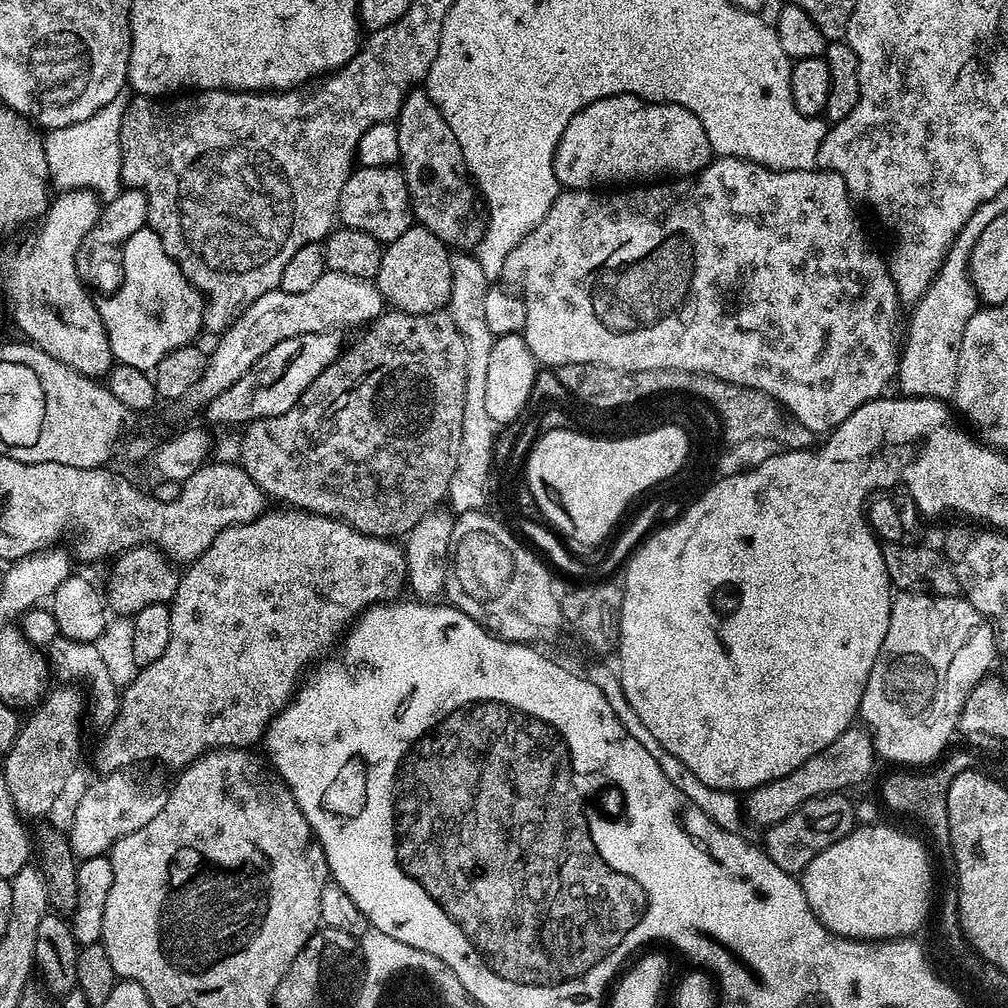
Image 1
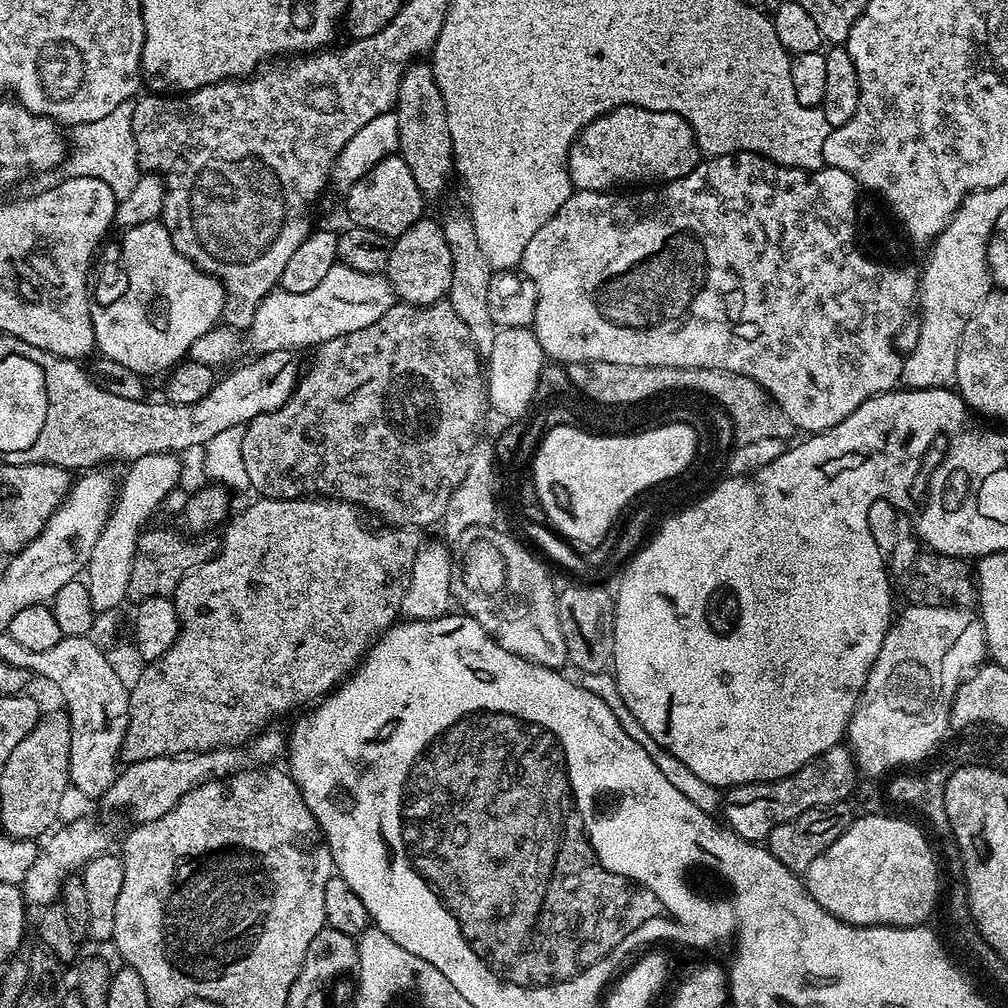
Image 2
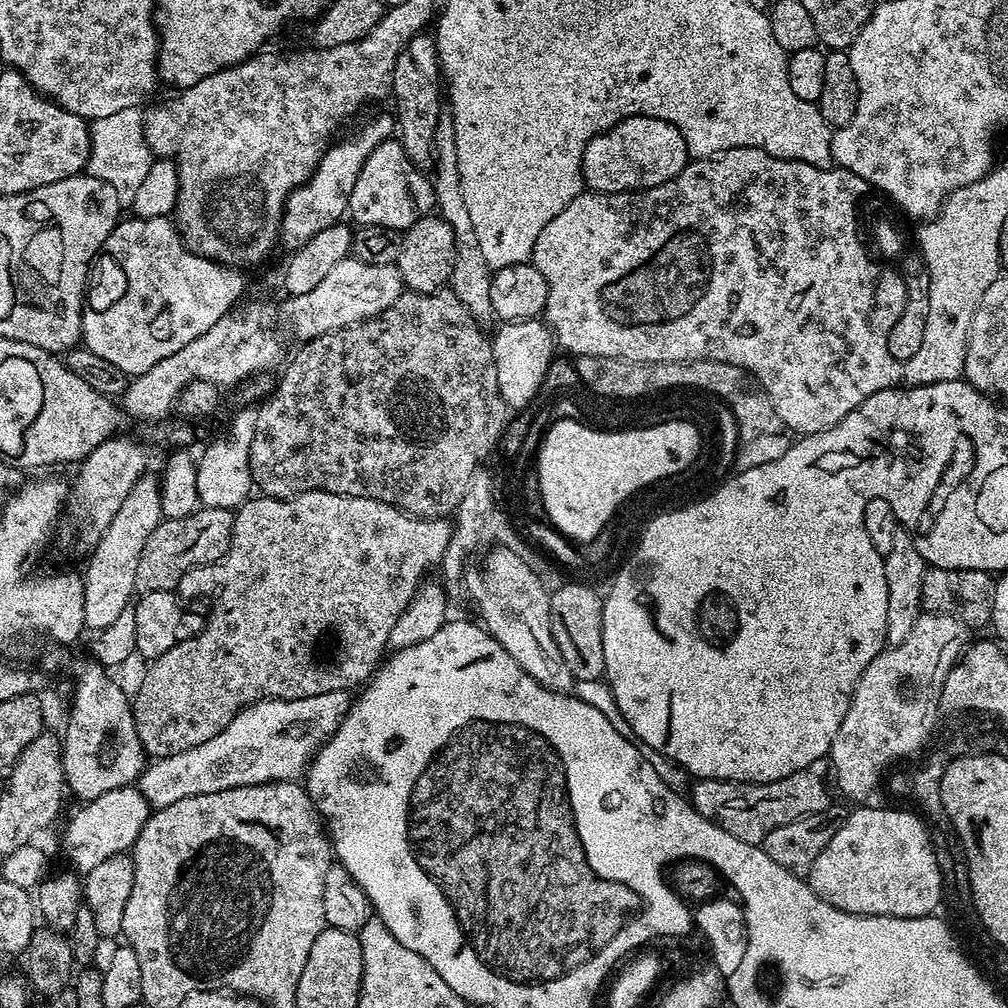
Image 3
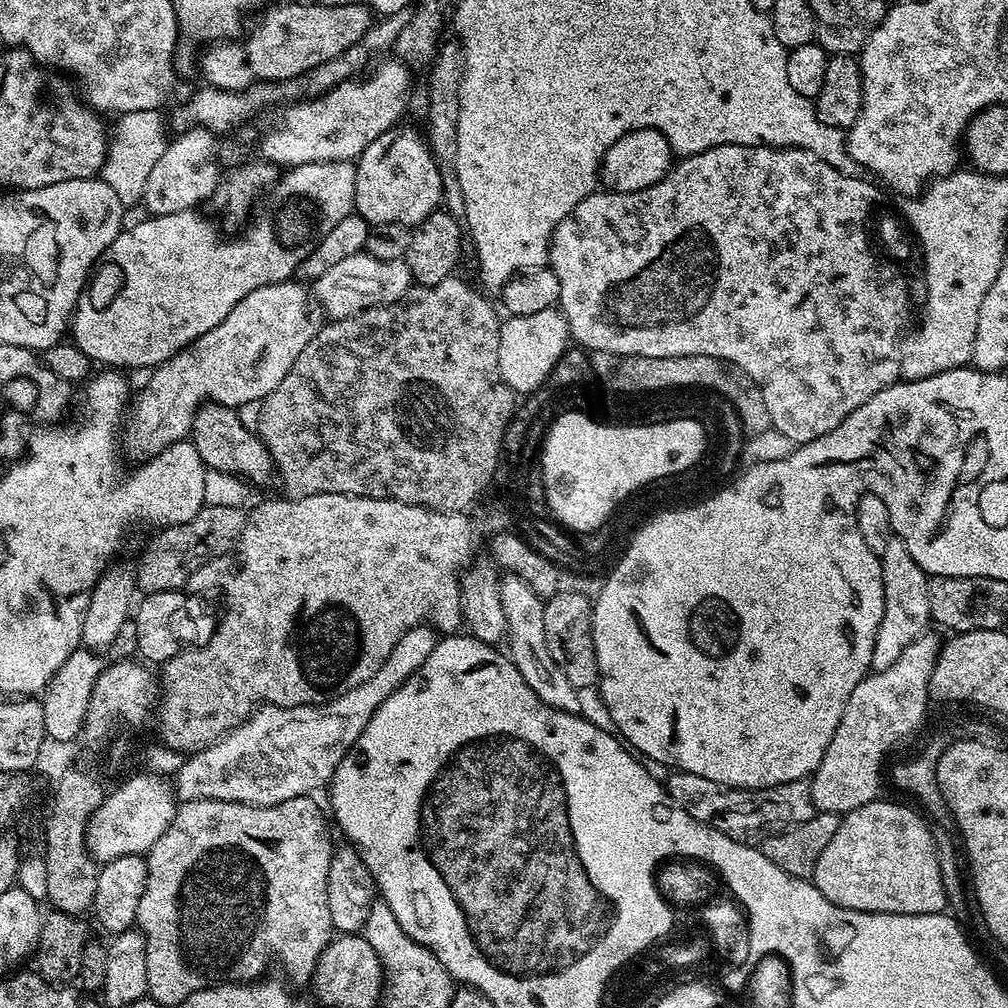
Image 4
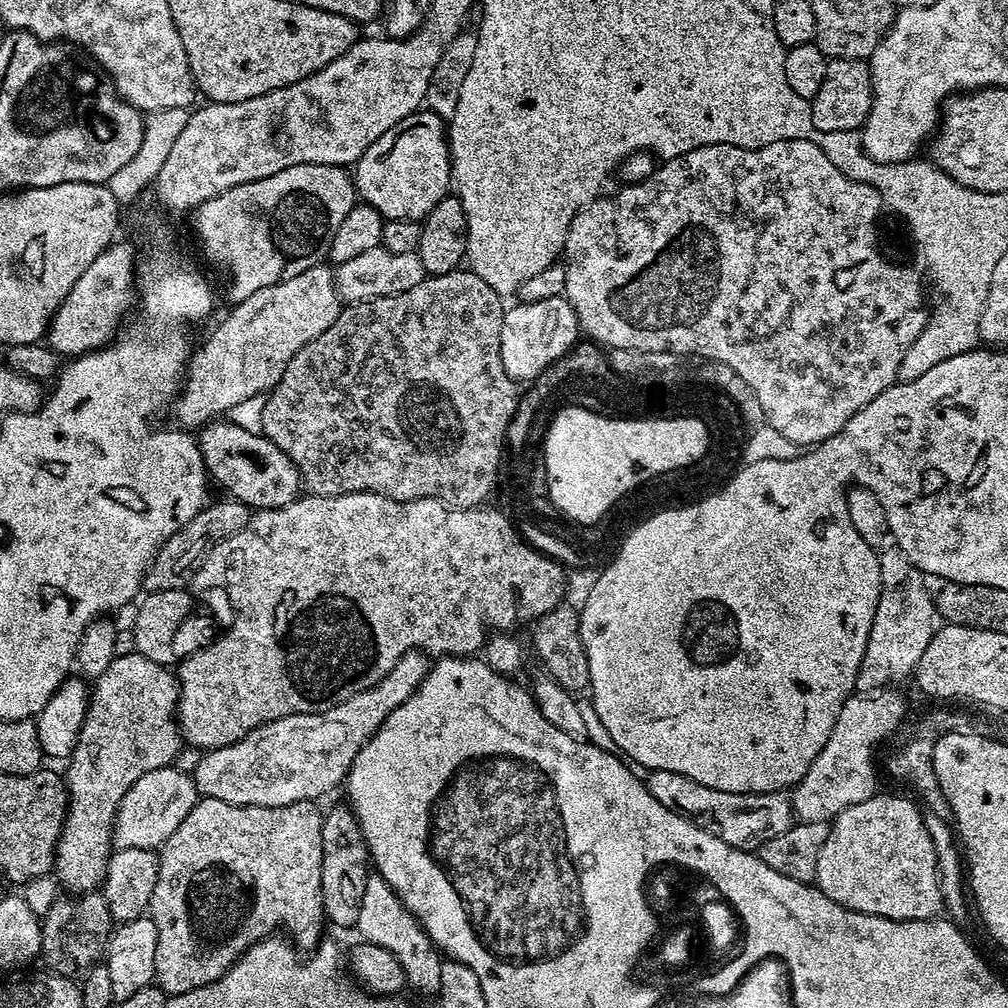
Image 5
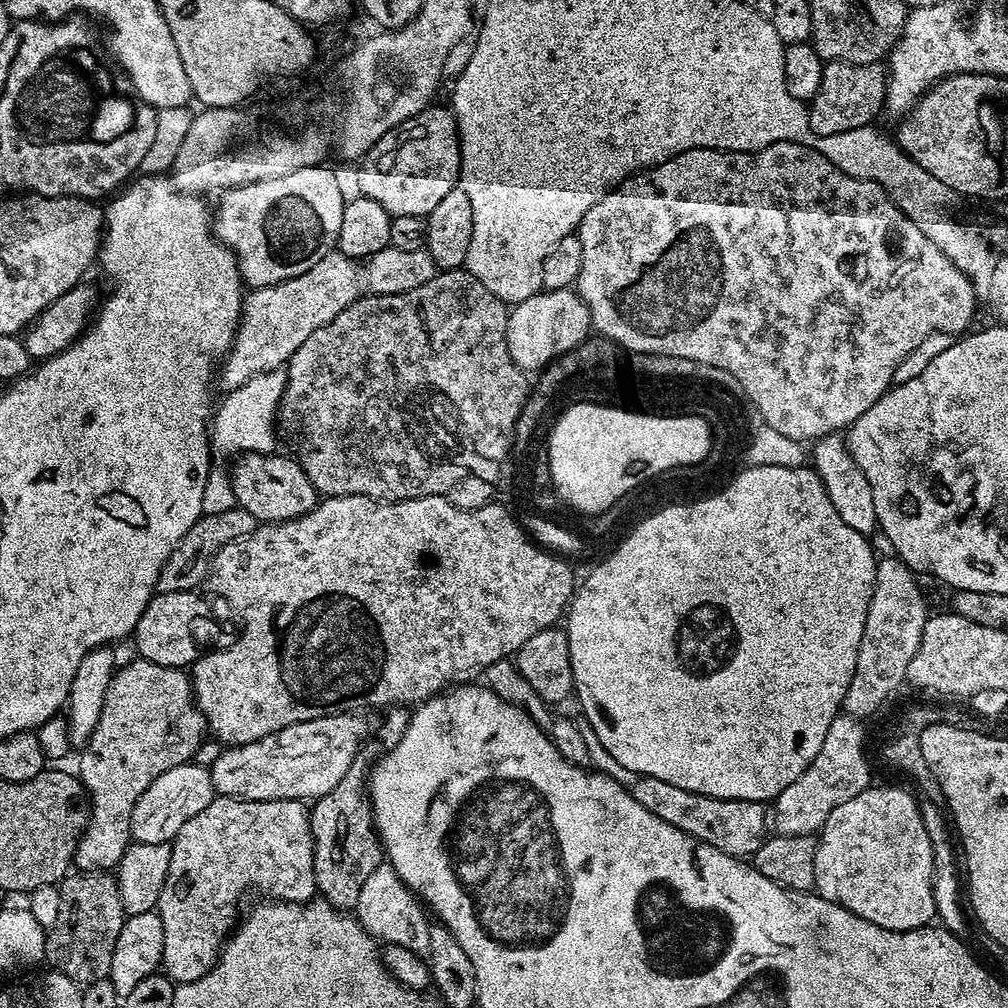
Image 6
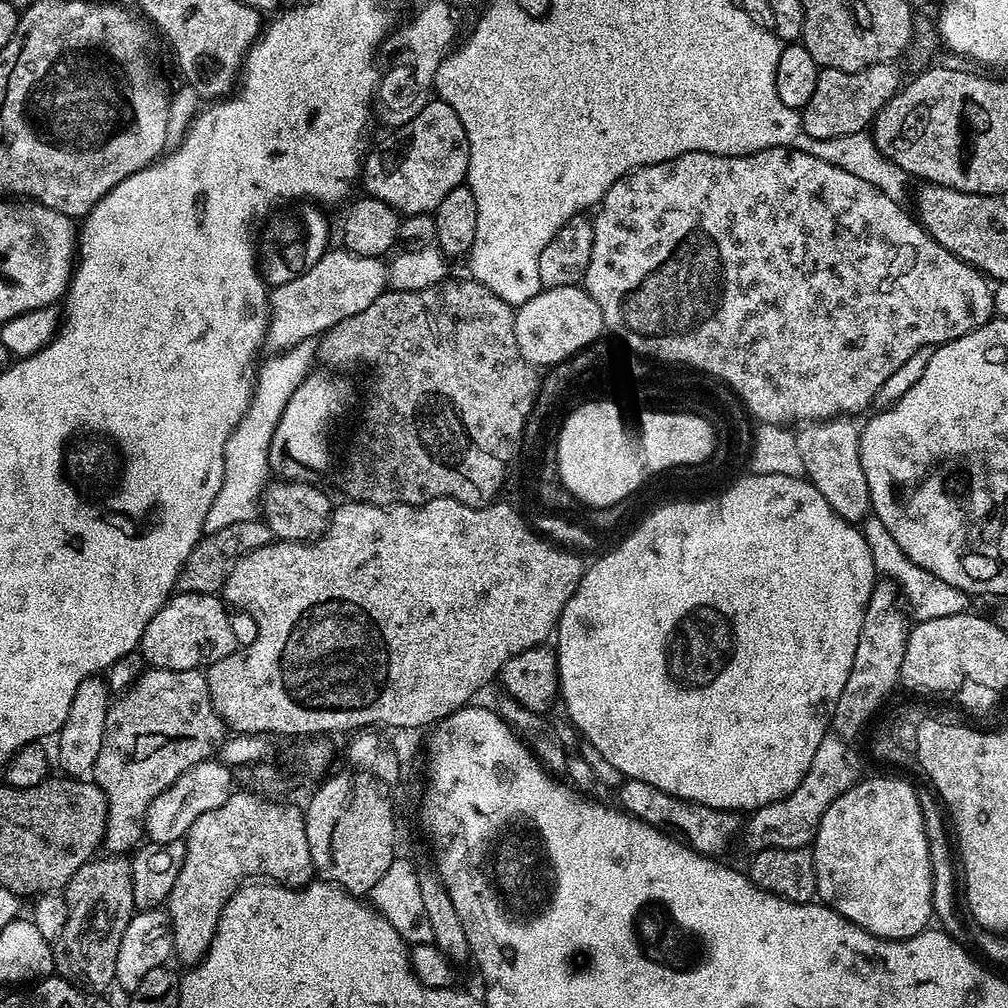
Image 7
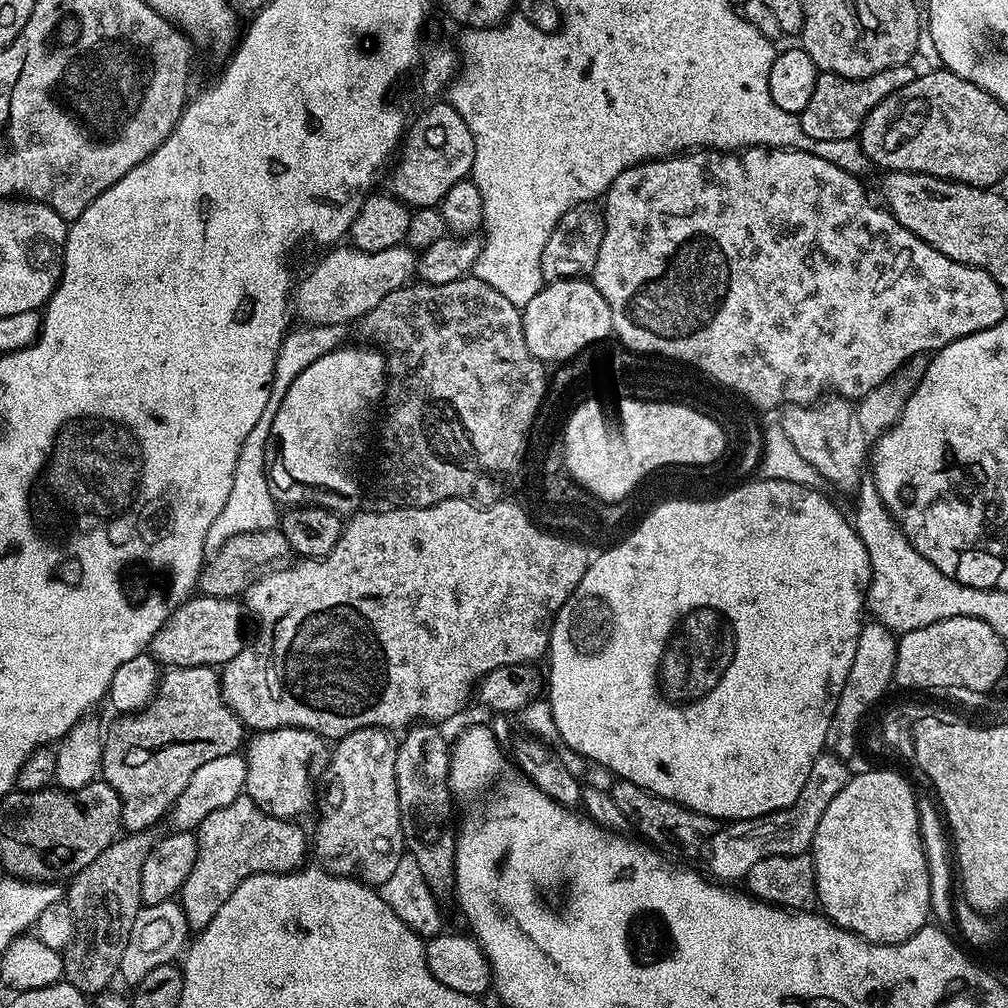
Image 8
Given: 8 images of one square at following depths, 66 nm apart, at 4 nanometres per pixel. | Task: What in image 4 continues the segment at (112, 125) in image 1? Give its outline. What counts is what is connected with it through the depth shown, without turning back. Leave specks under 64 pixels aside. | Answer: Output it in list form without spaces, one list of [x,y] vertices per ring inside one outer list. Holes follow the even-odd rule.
[[[138,110],[137,112],[125,112],[110,132],[108,153],[104,159],[102,178],[118,194],[118,198],[126,206],[139,205],[144,198],[146,190],[146,177],[158,158],[162,158],[166,147],[164,140],[164,120],[157,110]]]

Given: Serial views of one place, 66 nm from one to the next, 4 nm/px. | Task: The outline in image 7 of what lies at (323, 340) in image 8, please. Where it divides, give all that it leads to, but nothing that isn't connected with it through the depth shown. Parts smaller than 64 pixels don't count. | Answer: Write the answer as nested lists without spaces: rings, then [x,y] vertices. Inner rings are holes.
[[[315,339],[303,340],[293,348],[285,348],[272,354],[268,361],[259,365],[252,386],[252,401],[238,426],[226,438],[224,451],[224,469],[222,470],[222,486],[218,486],[218,495],[210,502],[210,510],[204,519],[205,533],[226,530],[226,526],[234,526],[238,522],[257,519],[261,511],[260,497],[269,479],[270,453],[274,430],[278,426],[278,418],[282,418],[282,410],[286,410],[286,402],[290,402],[290,394],[309,375],[312,362],[318,356],[318,344]]]

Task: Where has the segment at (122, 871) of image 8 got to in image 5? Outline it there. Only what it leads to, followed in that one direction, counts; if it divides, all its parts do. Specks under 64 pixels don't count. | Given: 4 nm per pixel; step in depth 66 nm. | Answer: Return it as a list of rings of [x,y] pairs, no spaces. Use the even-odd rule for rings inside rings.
[[[99,891],[57,898],[54,906],[42,917],[40,926],[40,956],[43,967],[57,976],[83,977],[84,973],[103,957],[109,936],[114,931],[114,921],[106,898]]]

